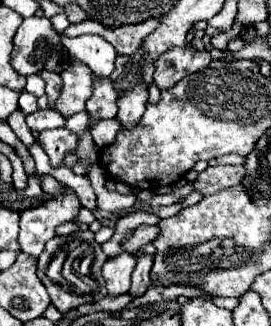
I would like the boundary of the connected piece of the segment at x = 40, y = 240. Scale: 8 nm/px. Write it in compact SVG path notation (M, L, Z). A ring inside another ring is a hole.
M69 188L67 194L61 194L53 200L47 200L37 210L23 210L21 212L21 232L19 232L19 246L25 254L39 256L47 240L55 236L55 228L65 222L73 222L81 204L75 192Z

